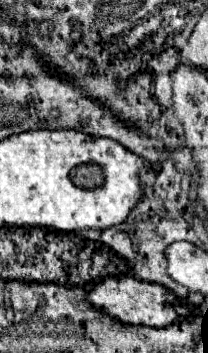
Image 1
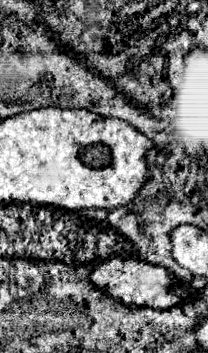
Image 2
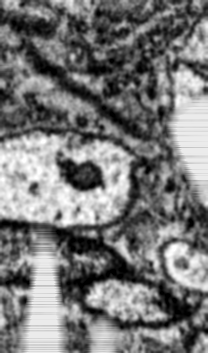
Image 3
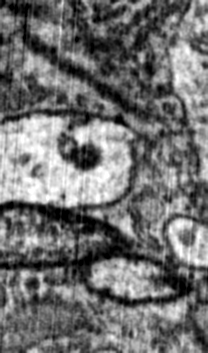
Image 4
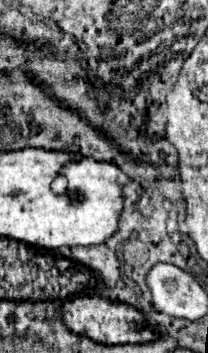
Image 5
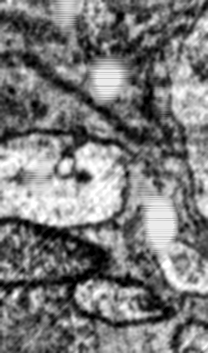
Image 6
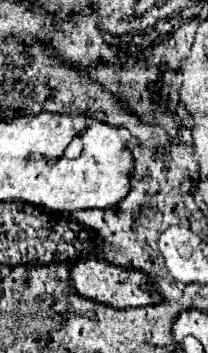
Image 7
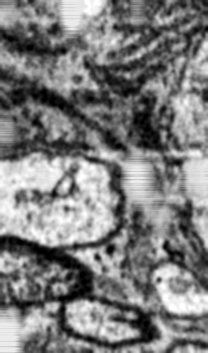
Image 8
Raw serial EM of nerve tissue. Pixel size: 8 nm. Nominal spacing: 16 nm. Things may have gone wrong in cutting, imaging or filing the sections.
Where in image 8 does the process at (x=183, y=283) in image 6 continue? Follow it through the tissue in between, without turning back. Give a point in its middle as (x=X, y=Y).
(x=182, y=295)

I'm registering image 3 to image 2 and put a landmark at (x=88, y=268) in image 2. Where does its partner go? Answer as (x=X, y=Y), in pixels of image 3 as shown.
(x=83, y=288)

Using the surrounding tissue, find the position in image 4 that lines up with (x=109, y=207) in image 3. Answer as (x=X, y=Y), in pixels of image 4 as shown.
(x=112, y=186)

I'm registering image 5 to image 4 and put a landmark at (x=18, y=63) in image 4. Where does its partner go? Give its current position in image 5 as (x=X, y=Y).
(x=16, y=98)

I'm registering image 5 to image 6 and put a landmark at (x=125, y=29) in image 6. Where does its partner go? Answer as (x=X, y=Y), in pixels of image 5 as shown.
(x=125, y=50)

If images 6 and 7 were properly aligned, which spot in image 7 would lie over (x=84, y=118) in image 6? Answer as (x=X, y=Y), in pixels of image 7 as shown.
(x=95, y=102)

